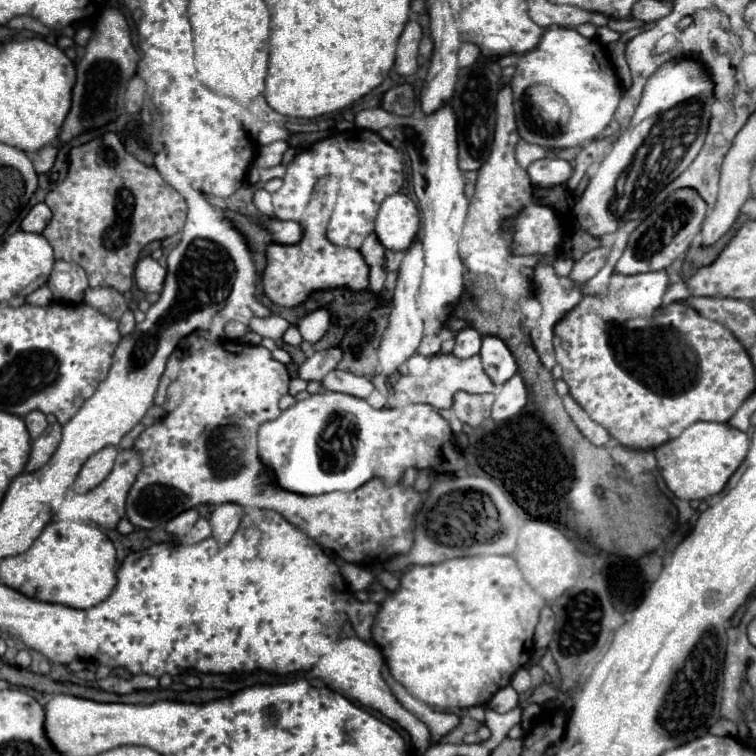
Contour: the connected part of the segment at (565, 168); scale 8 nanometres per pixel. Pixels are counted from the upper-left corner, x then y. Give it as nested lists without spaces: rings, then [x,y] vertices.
[[[552,157],[552,159],[544,159],[546,163],[538,163],[534,161],[526,171],[528,177],[532,181],[534,187],[542,187],[542,189],[550,189],[556,185],[564,185],[570,175],[572,175],[572,165],[564,159]]]

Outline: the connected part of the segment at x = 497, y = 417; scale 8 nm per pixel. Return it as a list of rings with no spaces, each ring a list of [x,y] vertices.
[[[516,373],[500,387],[496,401],[494,401],[494,407],[492,407],[492,419],[494,421],[506,421],[506,419],[514,417],[516,413],[522,411],[526,401],[528,401],[526,385],[524,385],[520,373]]]

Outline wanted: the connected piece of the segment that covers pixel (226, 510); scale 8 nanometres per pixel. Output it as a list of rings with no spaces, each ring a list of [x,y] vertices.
[[[236,503],[216,505],[210,515],[212,537],[216,537],[216,541],[220,541],[220,545],[226,545],[234,537],[236,529],[240,527],[242,515],[244,515],[244,507],[236,505]]]

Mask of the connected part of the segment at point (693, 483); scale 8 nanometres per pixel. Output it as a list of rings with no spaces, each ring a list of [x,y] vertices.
[[[692,423],[680,437],[666,441],[654,449],[658,469],[668,489],[678,499],[704,499],[720,493],[728,483],[728,477],[738,469],[748,453],[746,433],[730,427],[728,423]]]

